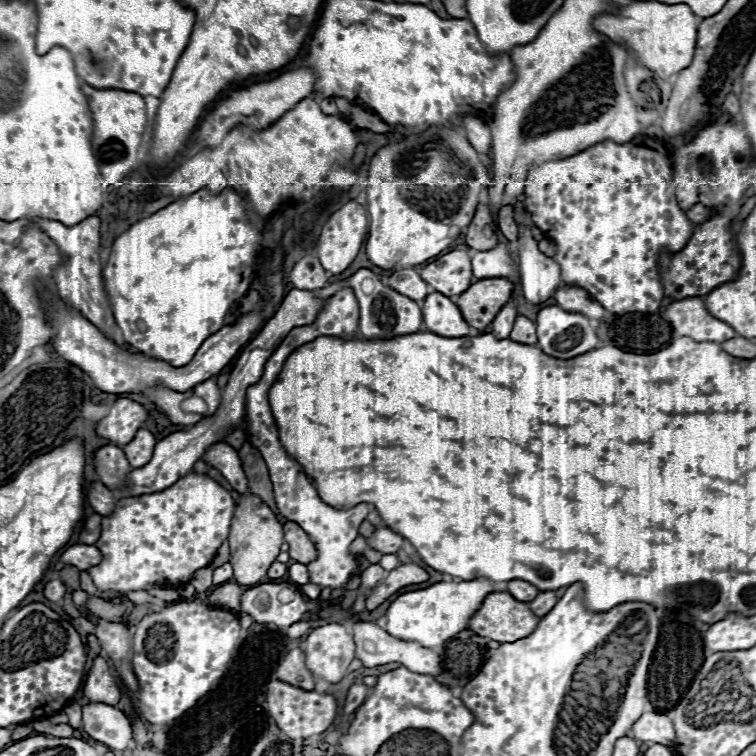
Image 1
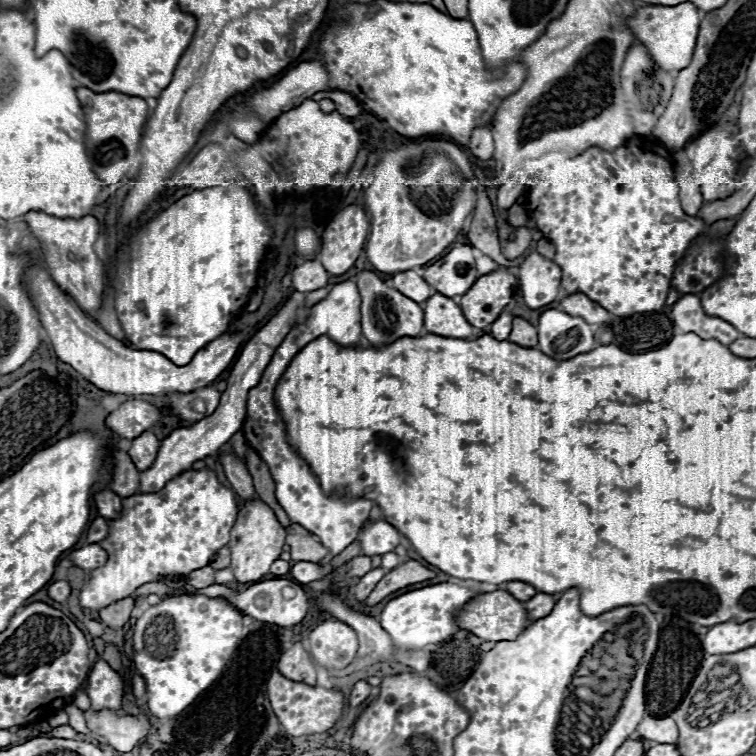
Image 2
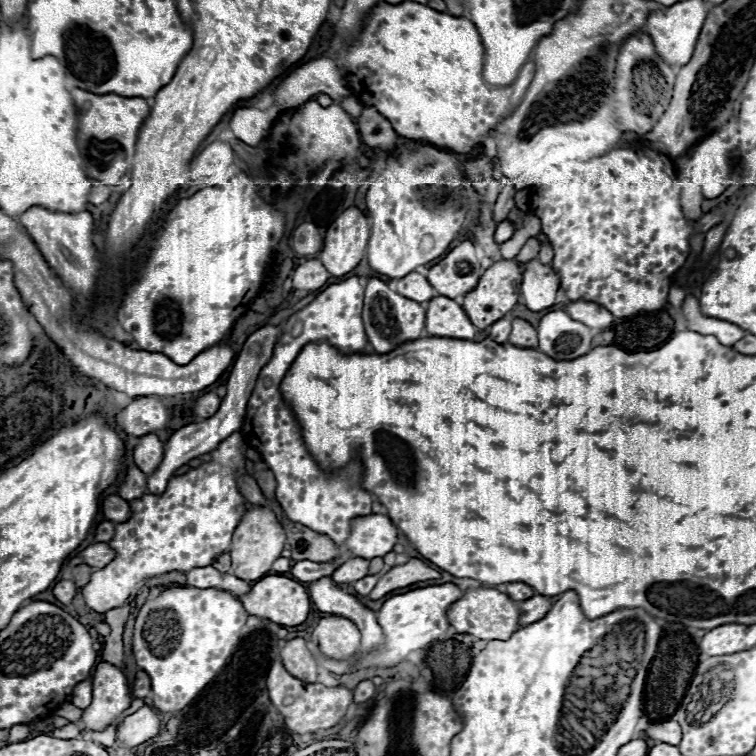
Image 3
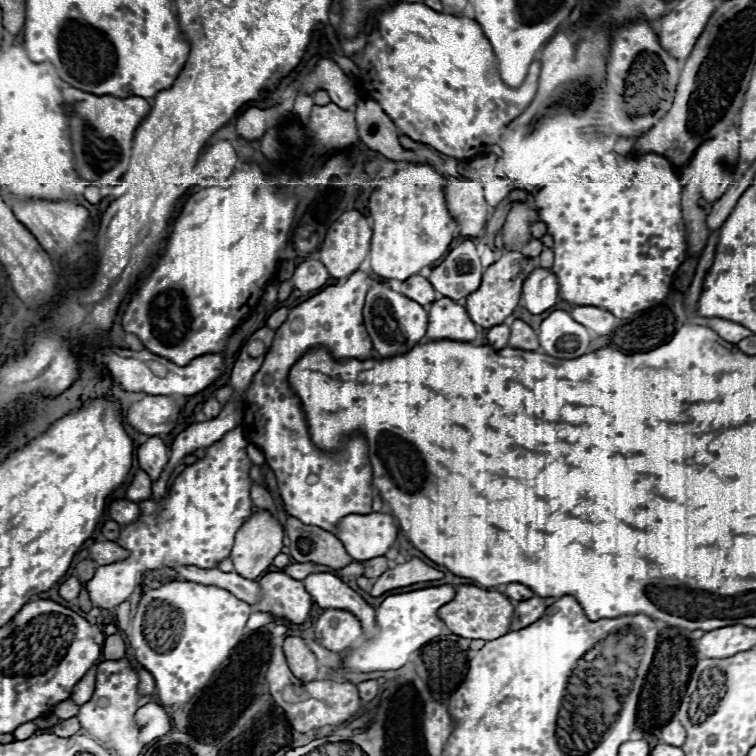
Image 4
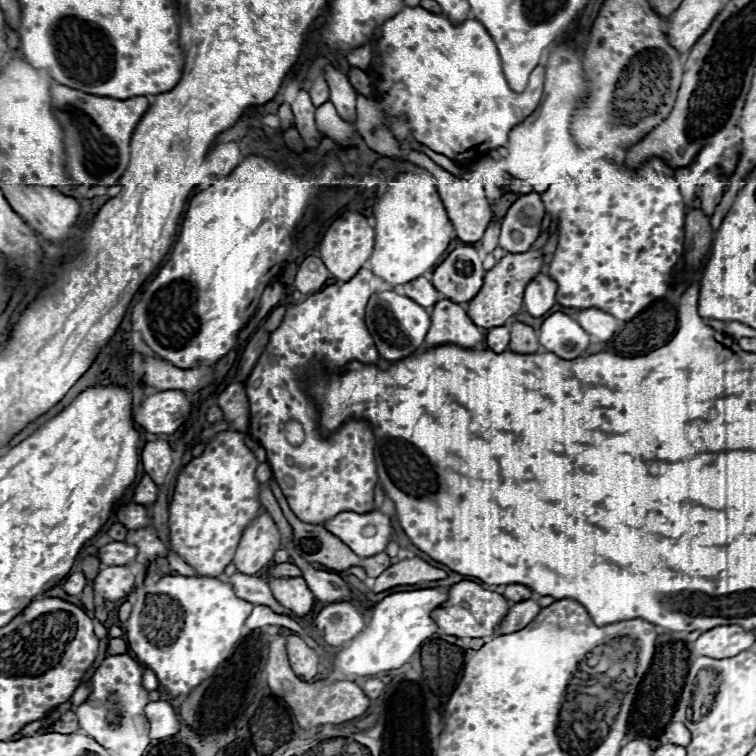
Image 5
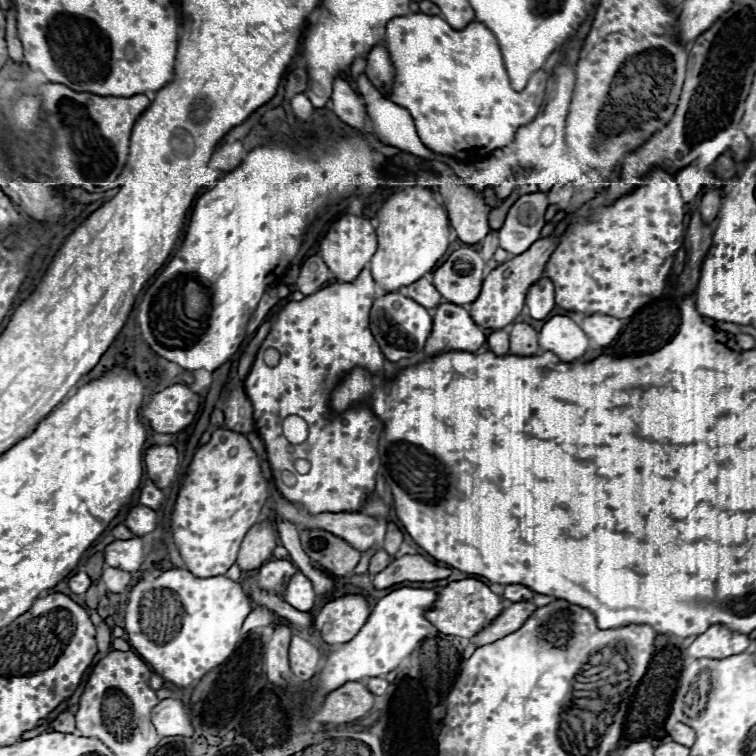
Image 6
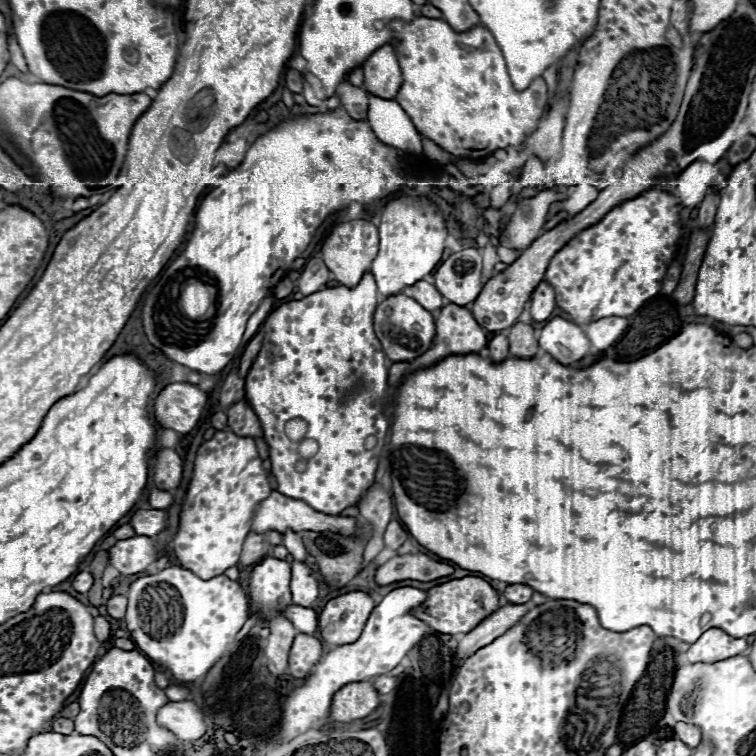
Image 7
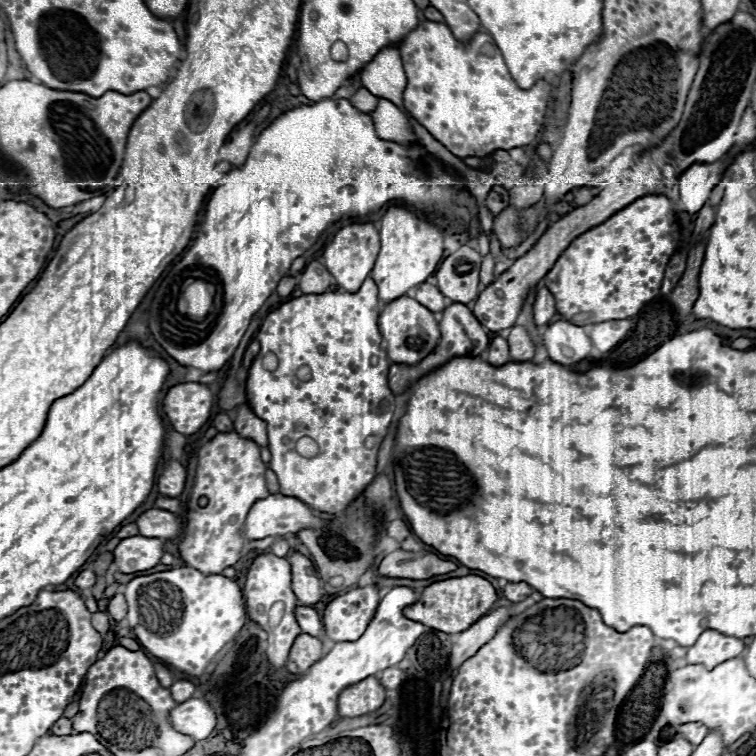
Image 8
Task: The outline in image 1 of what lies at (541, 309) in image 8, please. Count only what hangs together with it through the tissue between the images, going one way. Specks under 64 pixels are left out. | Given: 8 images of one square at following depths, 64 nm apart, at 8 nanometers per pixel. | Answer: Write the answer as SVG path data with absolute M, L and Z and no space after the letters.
M518 224L520 234L520 280L524 296L532 304L540 304L554 296L554 290L562 284L560 266L538 250L538 242L532 238L528 226Z

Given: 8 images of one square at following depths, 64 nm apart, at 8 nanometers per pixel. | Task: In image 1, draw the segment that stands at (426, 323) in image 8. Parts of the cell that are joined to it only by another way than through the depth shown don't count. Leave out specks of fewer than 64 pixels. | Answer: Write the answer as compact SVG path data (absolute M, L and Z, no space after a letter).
M360 268L350 278L342 280L342 282L332 283L328 287L314 291L314 293L318 298L328 299L346 286L352 288L352 292L358 300L358 306L360 306L360 334L364 338L368 338L368 340L372 340L372 338L394 338L394 336L400 336L400 334L414 334L414 332L420 330L420 326L422 326L420 306L414 300L398 294L390 286L384 286L380 282L380 278L374 272L370 272L368 268Z

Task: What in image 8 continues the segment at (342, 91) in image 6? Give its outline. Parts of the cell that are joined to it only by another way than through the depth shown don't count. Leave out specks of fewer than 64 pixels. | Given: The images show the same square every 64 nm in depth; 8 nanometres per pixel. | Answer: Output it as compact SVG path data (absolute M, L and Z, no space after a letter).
M360 88L360 90L358 90L354 96L350 96L348 100L350 100L352 106L354 106L358 112L362 112L362 114L372 112L372 110L376 108L376 102L378 102L378 98L376 98L374 94L370 94L366 88Z

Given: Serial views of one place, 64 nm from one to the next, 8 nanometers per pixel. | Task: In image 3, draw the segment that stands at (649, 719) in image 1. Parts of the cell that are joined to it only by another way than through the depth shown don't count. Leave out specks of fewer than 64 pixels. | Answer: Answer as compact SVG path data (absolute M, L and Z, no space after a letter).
M666 720L660 724L648 724L644 732L648 738L652 738L656 742L666 742L672 746L678 746L678 742L682 740L682 730L680 730L678 722L674 722L674 720Z

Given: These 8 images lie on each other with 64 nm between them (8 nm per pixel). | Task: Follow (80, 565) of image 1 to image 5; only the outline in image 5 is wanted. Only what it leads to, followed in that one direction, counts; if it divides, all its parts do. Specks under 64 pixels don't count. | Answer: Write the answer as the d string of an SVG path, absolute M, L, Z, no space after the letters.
M110 542L98 548L98 558L104 566L126 566L136 558L136 546L124 542Z

